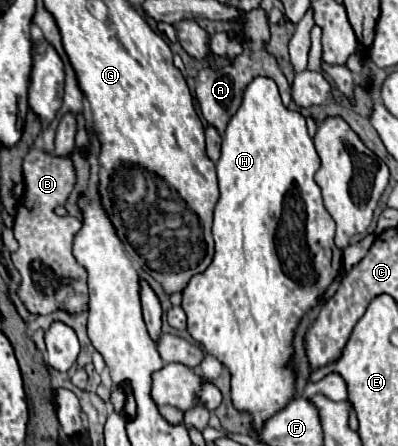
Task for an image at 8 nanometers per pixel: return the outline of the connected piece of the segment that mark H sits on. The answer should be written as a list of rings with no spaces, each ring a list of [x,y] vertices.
[[[255,77],[245,93],[243,93],[243,101],[241,107],[237,109],[237,113],[231,117],[231,121],[227,123],[225,135],[223,135],[223,145],[221,145],[221,157],[217,161],[217,179],[219,179],[219,191],[221,197],[217,201],[215,207],[215,219],[213,219],[213,237],[215,237],[215,257],[213,263],[209,265],[209,269],[201,275],[195,275],[189,285],[183,291],[183,311],[187,313],[187,331],[189,335],[199,341],[205,351],[213,357],[217,357],[231,373],[231,399],[233,405],[241,411],[249,411],[253,415],[253,427],[261,429],[263,421],[267,417],[271,417],[275,411],[283,409],[291,399],[293,399],[293,371],[289,367],[291,363],[291,339],[293,339],[293,331],[299,325],[301,317],[307,313],[307,309],[313,309],[317,305],[319,295],[329,287],[329,283],[337,277],[339,269],[341,269],[341,259],[343,253],[341,249],[335,245],[333,237],[335,237],[335,221],[331,219],[331,215],[327,213],[323,199],[321,199],[321,189],[315,183],[313,175],[319,169],[319,155],[313,147],[313,139],[307,133],[307,125],[305,125],[305,117],[297,111],[291,111],[283,105],[277,83],[271,77]]]

